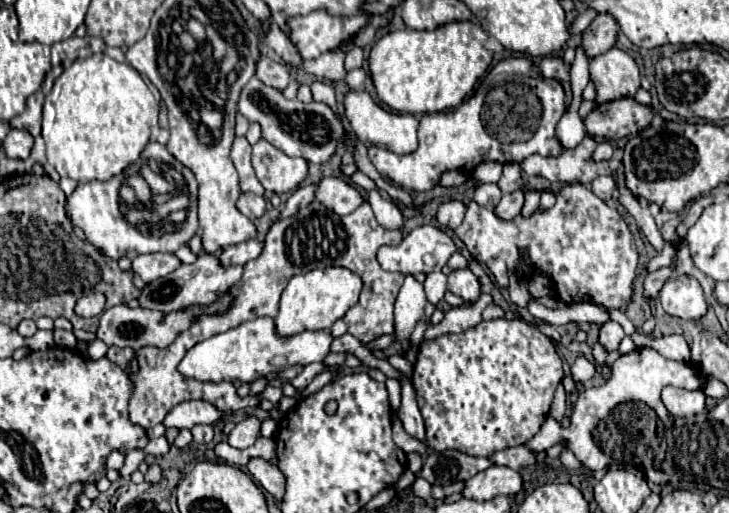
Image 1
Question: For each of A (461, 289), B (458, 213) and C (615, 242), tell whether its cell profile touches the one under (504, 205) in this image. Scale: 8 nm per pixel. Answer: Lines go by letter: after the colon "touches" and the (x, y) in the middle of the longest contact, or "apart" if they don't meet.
A: apart
B: apart
C: touches (503, 218)

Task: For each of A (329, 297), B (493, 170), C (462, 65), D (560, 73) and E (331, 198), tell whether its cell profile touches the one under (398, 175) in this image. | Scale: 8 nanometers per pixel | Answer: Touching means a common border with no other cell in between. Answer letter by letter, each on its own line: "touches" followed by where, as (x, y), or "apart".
A: apart
B: touches (486, 161)
C: touches (460, 103)
D: touches (550, 78)
E: apart

